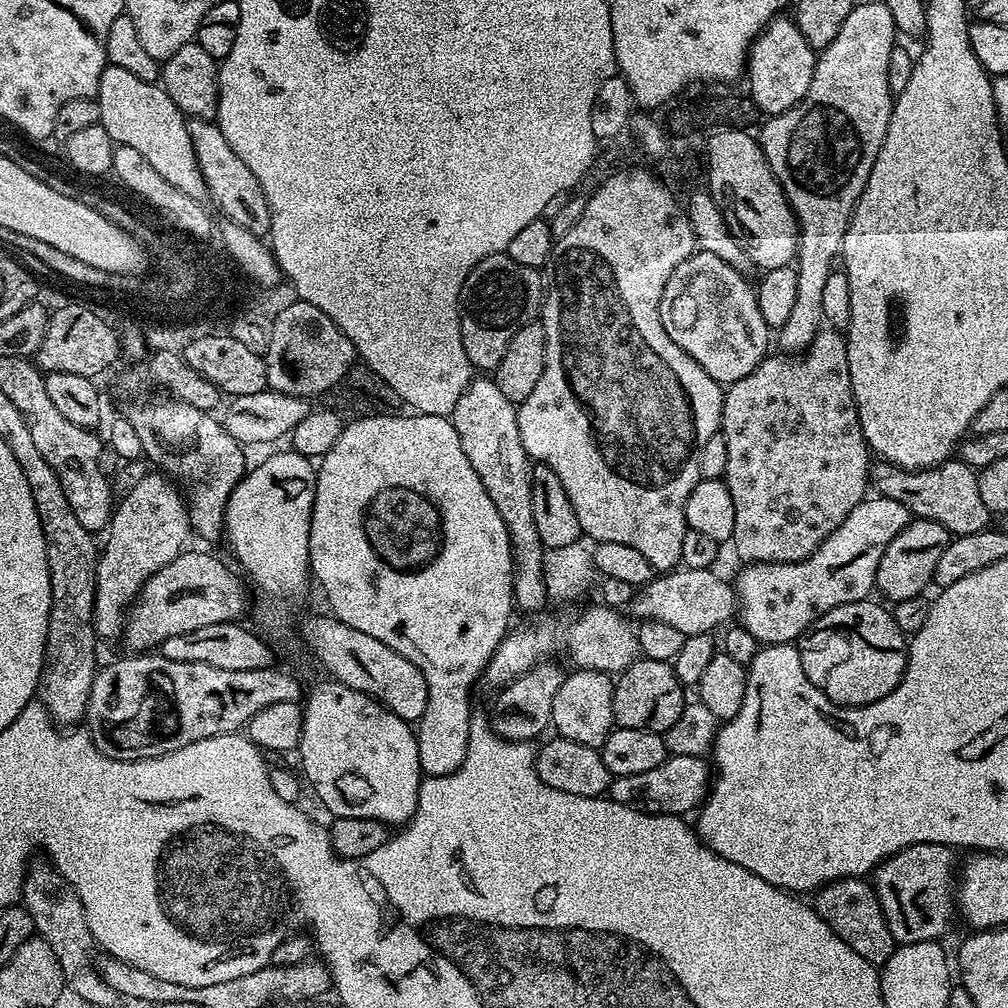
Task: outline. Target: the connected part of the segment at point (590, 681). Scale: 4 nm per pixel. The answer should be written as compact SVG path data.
M589 668L569 671L562 686L558 686L558 694L554 694L551 727L556 728L555 735L600 749L614 727L613 683L613 677L607 672L595 672Z

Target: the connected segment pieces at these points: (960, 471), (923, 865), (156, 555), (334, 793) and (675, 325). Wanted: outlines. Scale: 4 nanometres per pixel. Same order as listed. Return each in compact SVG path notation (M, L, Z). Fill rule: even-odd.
M949 458L932 468L915 470L899 468L887 462L873 463L870 468L870 484L879 495L902 502L913 517L938 522L952 536L978 534L989 527L990 513L986 502L982 502L979 481L977 469L971 468L960 458Z
M915 844L906 846L889 860L880 863L875 869L874 887L876 897L882 906L882 914L886 918L886 926L890 926L890 934L895 938L897 945L926 942L927 940L939 941L948 932L952 924L952 915L958 912L958 905L954 899L954 885L958 880L958 860L956 864L957 849L946 844Z
M159 471L156 472L142 477L121 500L119 497L112 519L108 521L106 529L108 541L102 544L102 551L96 561L94 622L96 623L97 637L101 641L112 640L115 636L117 639L121 635L128 610L136 595L142 590L142 586L151 576L158 574L158 570L162 570L162 566L166 566L172 559L185 551L187 544L184 543L187 542L188 536L190 537L188 506L181 489L167 475L161 474Z
M325 679L325 684L320 684L312 693L303 701L304 725L302 726L302 738L300 739L300 747L298 749L298 757L300 756L299 767L302 769L302 776L305 781L316 791L316 796L332 811L333 817L349 816L350 818L374 818L389 826L403 826L416 815L416 803L418 802L418 794L420 793L420 781L422 773L420 763L418 762L418 742L413 725L409 721L398 718L398 714L391 712L389 708L379 704L376 700L371 700L366 694L362 694L358 690L350 690L344 684L337 684L335 680Z
M697 250L676 267L662 290L660 317L666 334L721 386L746 378L770 352L770 329L758 310L756 289L744 280L745 273L726 266L722 258Z

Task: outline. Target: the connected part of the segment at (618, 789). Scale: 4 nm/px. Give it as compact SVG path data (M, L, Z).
M669 755L661 764L654 766L654 770L645 770L643 774L633 776L615 777L606 796L622 806L635 805L643 812L652 812L655 816L683 817L688 814L684 812L695 813L703 804L713 779L709 761L705 757Z

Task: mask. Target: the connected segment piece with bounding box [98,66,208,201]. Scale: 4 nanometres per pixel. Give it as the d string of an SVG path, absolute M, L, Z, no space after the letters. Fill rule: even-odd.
M105 67L100 79L98 93L100 101L99 124L110 134L113 145L130 146L138 150L170 186L178 186L182 194L203 201L208 196L208 187L198 170L198 158L194 154L194 142L190 142L188 120L183 112L164 92L159 83L142 82L135 74L121 68Z

